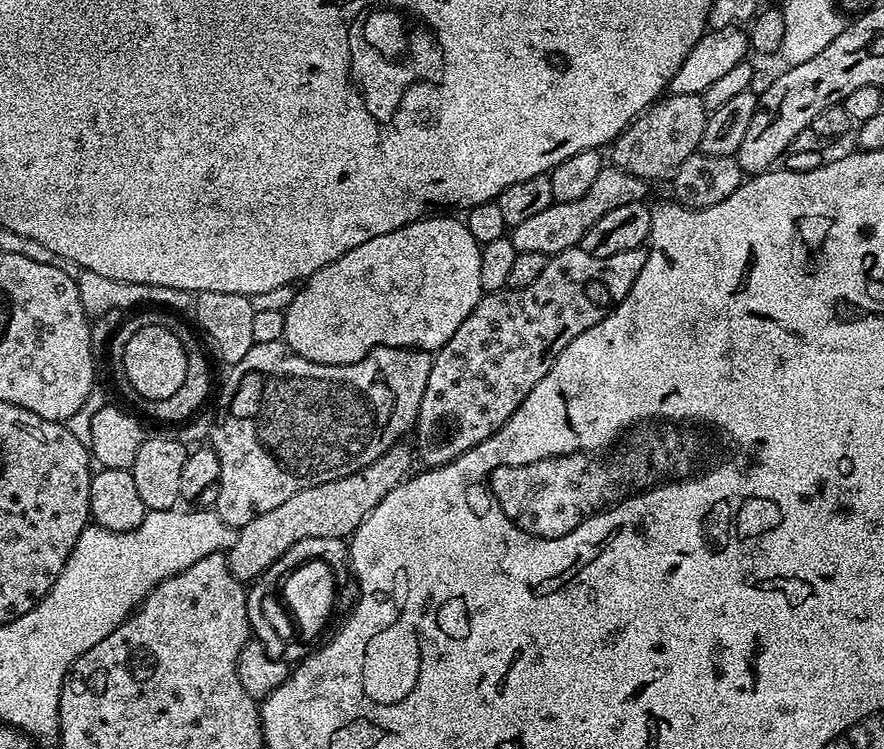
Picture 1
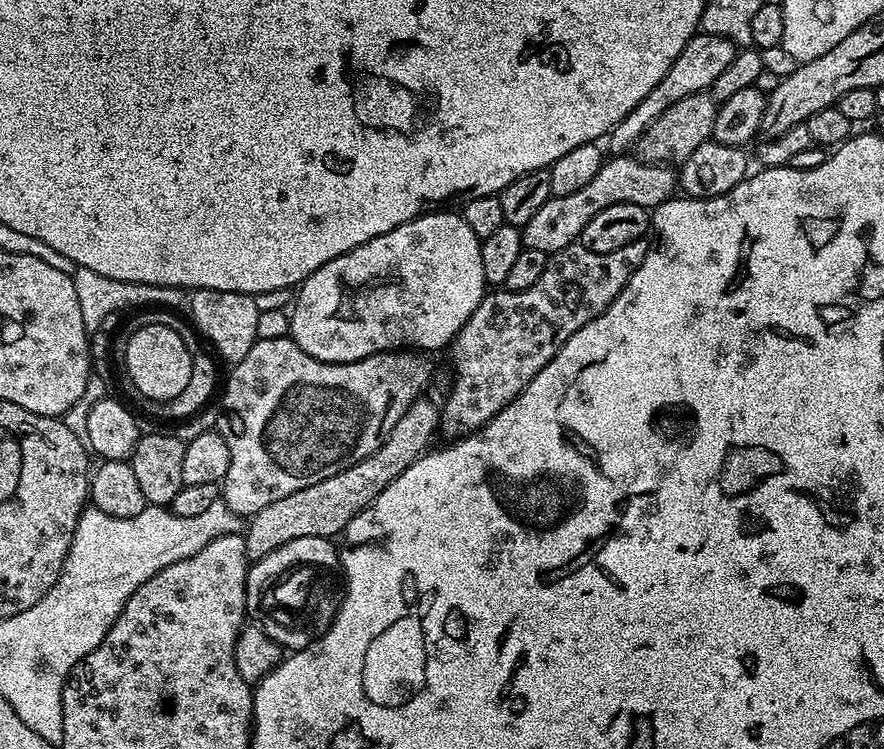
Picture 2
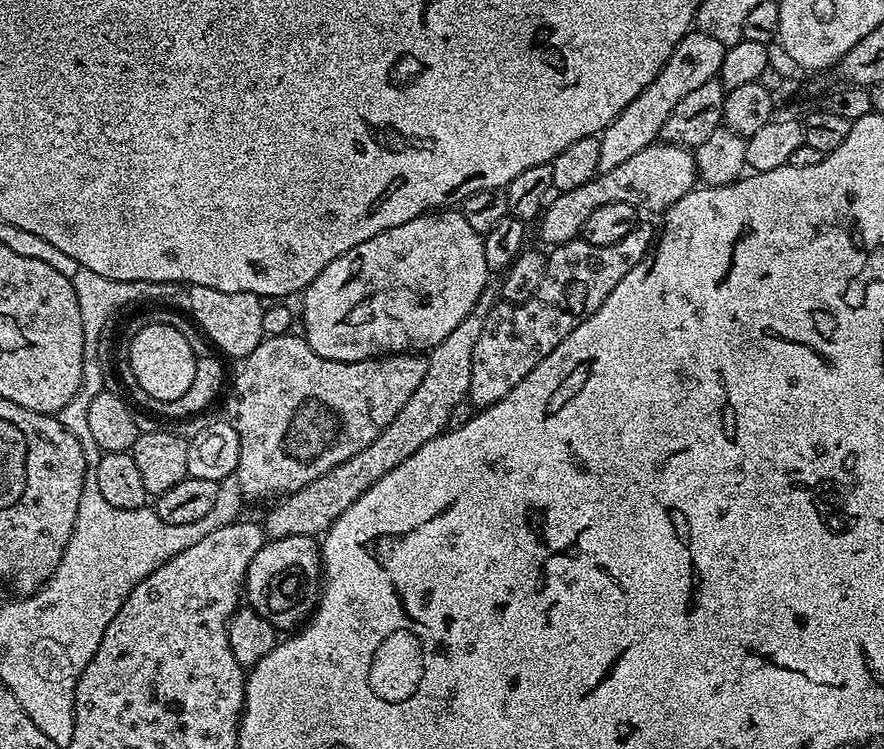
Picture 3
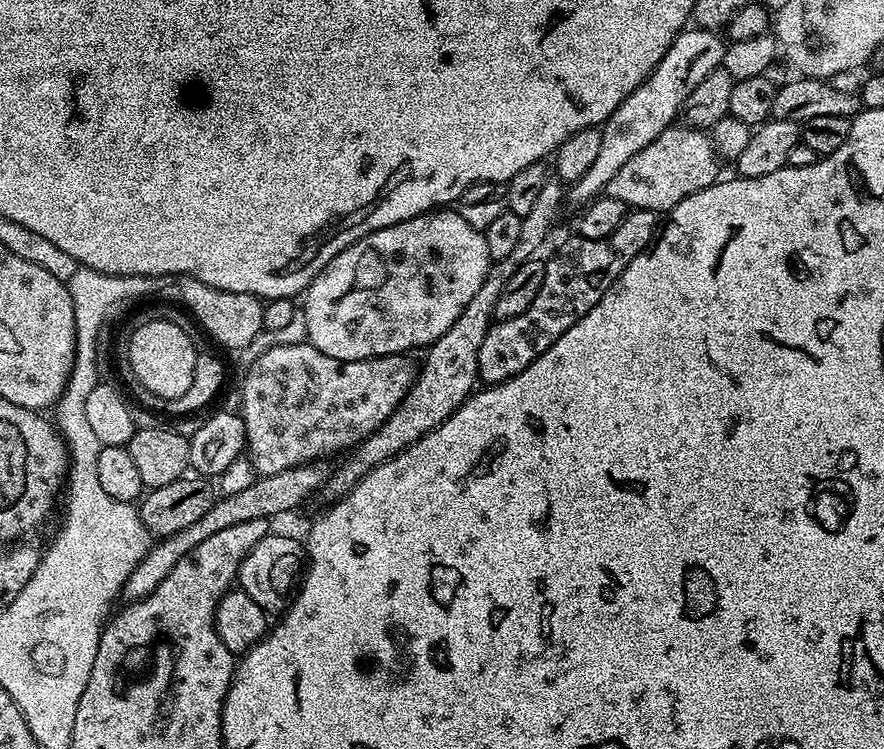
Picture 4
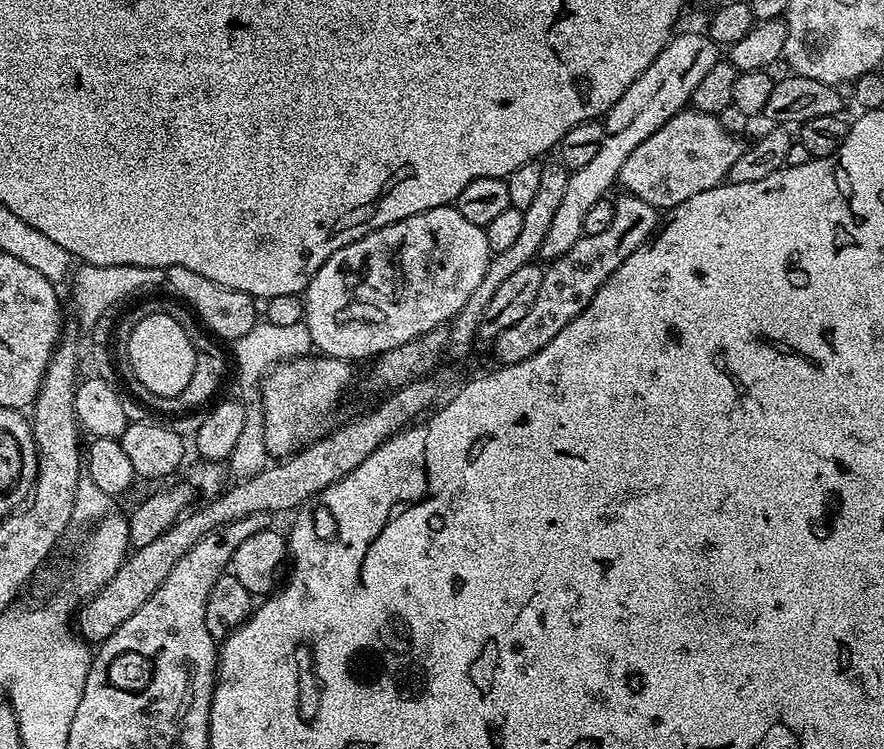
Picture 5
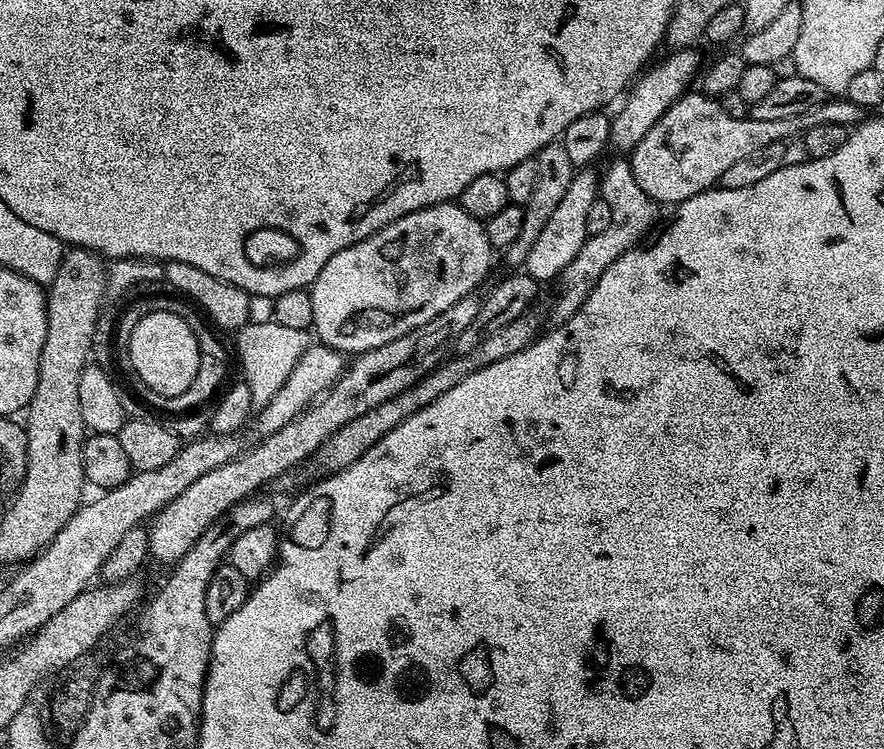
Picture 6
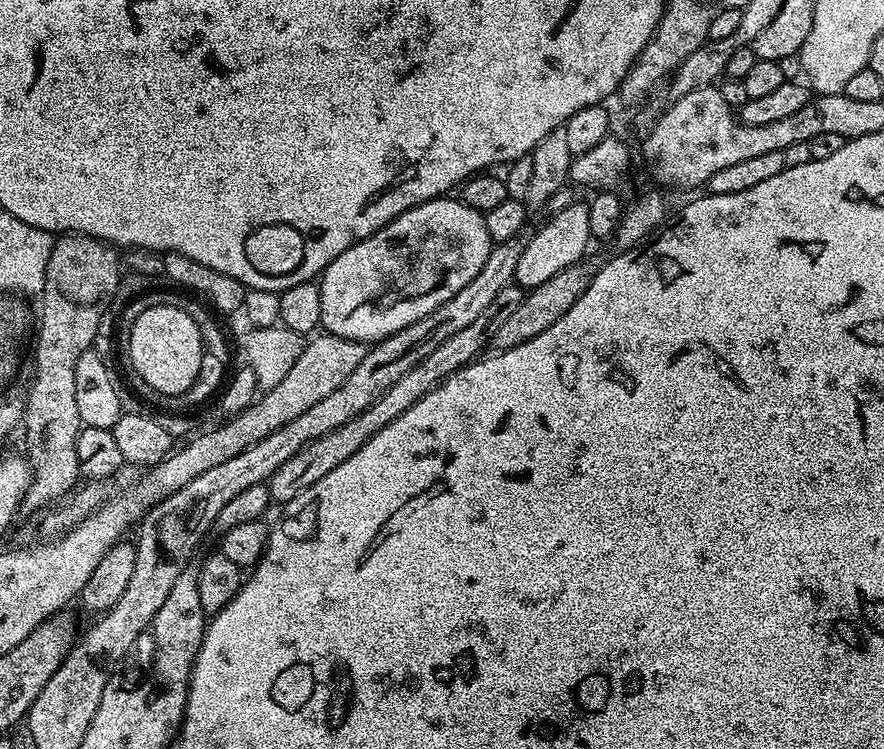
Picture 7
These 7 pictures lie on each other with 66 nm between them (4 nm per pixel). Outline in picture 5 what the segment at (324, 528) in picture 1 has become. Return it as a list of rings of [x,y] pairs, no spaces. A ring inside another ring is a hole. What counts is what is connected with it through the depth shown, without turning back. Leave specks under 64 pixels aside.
[[[548,159],[542,163],[542,175],[534,199],[530,201],[530,206],[526,206],[522,210],[524,217],[522,218],[522,231],[518,233],[518,239],[507,250],[491,253],[486,266],[486,275],[483,276],[482,282],[474,289],[474,294],[470,294],[470,298],[466,298],[466,306],[462,306],[460,313],[450,322],[448,339],[451,347],[453,349],[456,347],[456,352],[460,356],[466,355],[468,347],[472,344],[472,339],[474,341],[477,339],[480,331],[480,316],[484,313],[484,308],[490,302],[490,298],[494,298],[498,286],[509,274],[515,274],[521,266],[533,263],[540,255],[542,241],[546,238],[547,232],[550,231],[550,225],[554,219],[554,213],[558,210],[558,205],[562,203],[570,171],[569,168],[560,163],[559,159]]]

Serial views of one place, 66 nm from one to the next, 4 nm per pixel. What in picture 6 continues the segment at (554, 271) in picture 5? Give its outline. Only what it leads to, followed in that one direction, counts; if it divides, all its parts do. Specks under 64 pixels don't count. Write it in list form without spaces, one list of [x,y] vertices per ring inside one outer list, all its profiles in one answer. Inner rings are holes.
[[[624,158],[616,159],[620,160],[610,161],[608,169],[604,173],[601,171],[598,176],[599,199],[610,202],[610,214],[612,215],[610,227],[602,230],[602,234],[589,236],[582,250],[578,250],[574,262],[570,262],[570,266],[566,266],[566,270],[560,272],[558,277],[560,293],[557,294],[556,301],[552,304],[551,323],[553,325],[567,322],[584,305],[586,298],[594,290],[598,278],[606,274],[608,267],[618,262],[618,258],[622,258],[626,250],[635,248],[641,243],[658,223],[656,201],[650,198],[650,194],[646,194],[646,190],[642,190],[642,186],[638,186],[632,173],[631,163]]]

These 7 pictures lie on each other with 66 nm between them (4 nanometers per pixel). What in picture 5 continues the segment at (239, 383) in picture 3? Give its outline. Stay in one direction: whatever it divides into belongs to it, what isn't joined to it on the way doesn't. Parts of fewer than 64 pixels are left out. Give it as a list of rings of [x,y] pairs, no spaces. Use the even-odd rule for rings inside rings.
[[[323,354],[300,356],[297,360],[287,360],[278,366],[269,368],[263,384],[260,386],[260,407],[264,409],[264,438],[269,457],[287,458],[302,448],[308,447],[314,440],[320,440],[333,431],[336,420],[336,407],[344,396],[352,376],[348,373],[349,361],[339,360]]]

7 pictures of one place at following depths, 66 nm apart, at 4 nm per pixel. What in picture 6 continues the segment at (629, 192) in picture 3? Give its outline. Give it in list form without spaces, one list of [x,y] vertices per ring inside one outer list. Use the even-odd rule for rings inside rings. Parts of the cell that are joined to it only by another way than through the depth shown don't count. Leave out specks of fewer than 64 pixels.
[[[692,90],[675,100],[666,114],[662,114],[662,118],[658,118],[658,122],[650,126],[646,138],[642,138],[642,142],[638,142],[638,146],[632,149],[632,173],[638,186],[642,186],[642,190],[646,190],[646,194],[650,194],[657,205],[675,206],[686,198],[694,198],[694,194],[702,194],[717,187],[727,168],[757,150],[771,144],[791,141],[812,126],[855,126],[861,120],[862,110],[847,98],[825,99],[814,110],[808,110],[806,114],[798,114],[794,118],[734,118],[723,109],[719,99],[703,91]]]

